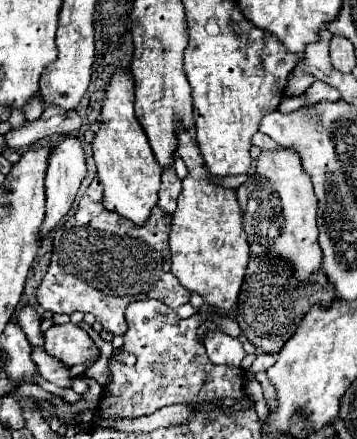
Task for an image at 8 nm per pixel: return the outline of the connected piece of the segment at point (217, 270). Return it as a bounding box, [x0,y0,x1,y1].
[169,123,249,315]

